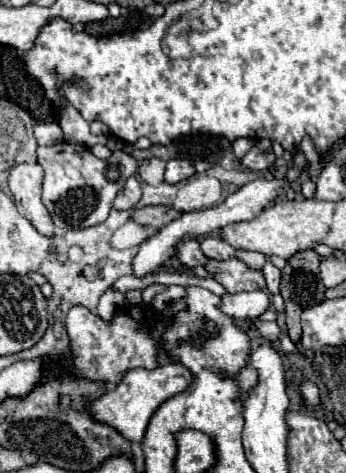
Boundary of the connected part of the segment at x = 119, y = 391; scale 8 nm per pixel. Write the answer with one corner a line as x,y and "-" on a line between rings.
168,363
168,365
160,365
156,369
132,369
124,375
124,379
118,387
106,391
96,401
90,401
88,409
96,421
112,425
128,441
142,441
146,427
150,423
150,417
156,413
156,409
166,399
186,391
192,381
194,381
194,375
182,363

